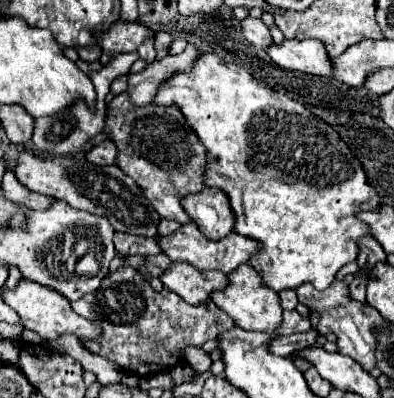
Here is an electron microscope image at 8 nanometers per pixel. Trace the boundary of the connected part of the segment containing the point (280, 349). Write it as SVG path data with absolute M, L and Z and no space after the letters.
M316 311L310 313L310 319L312 319L312 329L306 331L306 333L294 333L294 335L280 335L280 337L274 337L268 345L270 353L274 355L280 355L280 357L288 357L292 351L298 351L302 347L308 347L316 341L318 337L318 331L316 329L316 323L320 319L320 315Z

